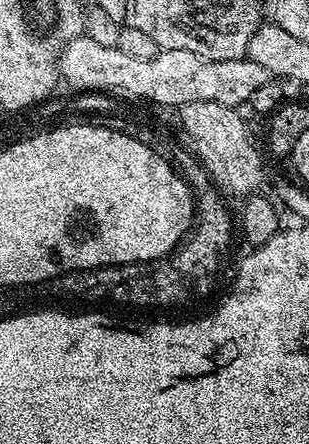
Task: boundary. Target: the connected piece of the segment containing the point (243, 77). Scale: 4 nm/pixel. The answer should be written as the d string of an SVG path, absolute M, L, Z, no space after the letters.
M80 36L62 50L57 59L57 74L75 90L108 90L123 98L140 98L155 106L180 108L194 101L213 101L232 107L250 103L253 92L272 81L271 73L250 58L205 60L197 52L160 49L153 60L125 56L114 44L107 46L95 38Z

